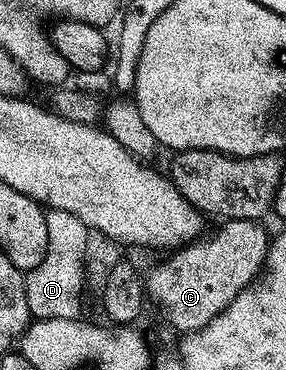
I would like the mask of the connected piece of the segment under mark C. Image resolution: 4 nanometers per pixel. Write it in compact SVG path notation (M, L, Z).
M228 220L216 230L215 236L200 238L178 250L172 251L168 260L163 260L159 268L145 272L145 296L163 311L163 316L179 331L179 334L200 332L217 314L221 314L250 284L255 283L263 264L267 260L269 232L262 228L262 223L253 220Z

